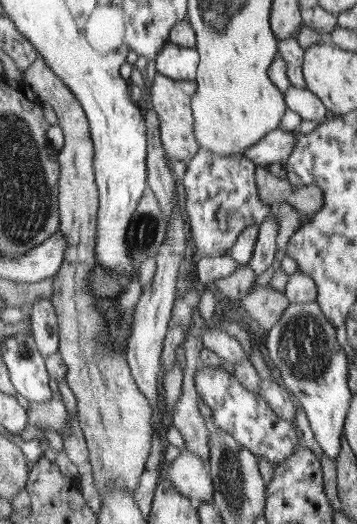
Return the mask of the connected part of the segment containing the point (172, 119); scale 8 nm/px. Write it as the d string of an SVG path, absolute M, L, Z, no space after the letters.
M156 73L151 81L151 104L160 122L160 139L168 160L191 160L200 150L195 133L195 116L192 114L192 99L199 85L196 81L176 81Z

